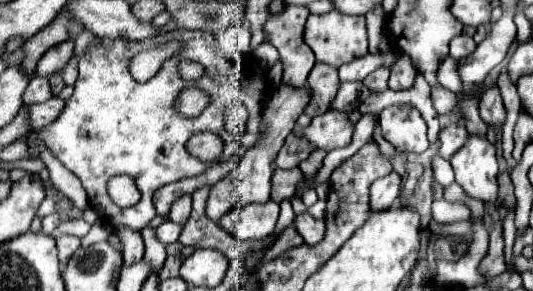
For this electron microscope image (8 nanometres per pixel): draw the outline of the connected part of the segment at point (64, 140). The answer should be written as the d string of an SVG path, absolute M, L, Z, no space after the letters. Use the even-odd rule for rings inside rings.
M176 30L176 32L168 32L166 36L162 34L158 38L148 38L140 42L96 38L96 42L80 58L78 72L80 74L74 84L74 94L68 98L68 108L64 110L64 114L60 114L56 122L44 128L44 144L70 172L74 172L82 180L82 186L90 200L90 208L96 210L96 202L98 202L98 212L104 218L108 218L106 222L110 222L112 226L142 230L156 216L156 210L152 206L152 196L160 186L178 182L182 178L200 176L210 166L186 152L184 144L188 142L190 136L198 132L214 132L218 136L226 134L224 140L226 146L224 146L224 154L220 156L220 162L228 162L236 152L240 152L240 144L228 134L224 120L226 120L226 106L230 106L230 102L240 96L238 84L244 74L244 68L240 60L236 58L228 60L220 52L212 32ZM174 38L184 40L182 52L168 58L152 80L138 84L128 72L128 60L138 50L158 46L160 44L158 40L164 42ZM182 58L202 64L206 70L204 76L210 78L184 80L178 72L178 64ZM190 86L202 88L210 96L206 110L202 110L198 118L188 118L182 116L180 112L174 112L176 98L180 96L182 90ZM116 174L128 174L136 180L138 190L142 194L136 206L118 208L110 200L106 192L106 182Z

